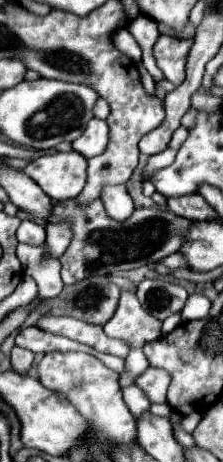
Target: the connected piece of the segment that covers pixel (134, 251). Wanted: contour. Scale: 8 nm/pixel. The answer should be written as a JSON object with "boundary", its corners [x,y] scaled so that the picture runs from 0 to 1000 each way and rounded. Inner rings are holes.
{"boundary":[[[291,433],[238,446],[220,485],[309,481],[327,498],[327,519],[274,563],[274,602],[291,619],[318,619],[399,597],[462,597],[516,584],[596,584],[623,576],[668,576],[713,567],[722,558],[803,541],[821,502],[839,498],[848,476],[812,472],[758,455],[614,455],[570,481],[507,481],[471,455],[453,433],[426,433],[390,446],[354,446],[345,433]]]}

